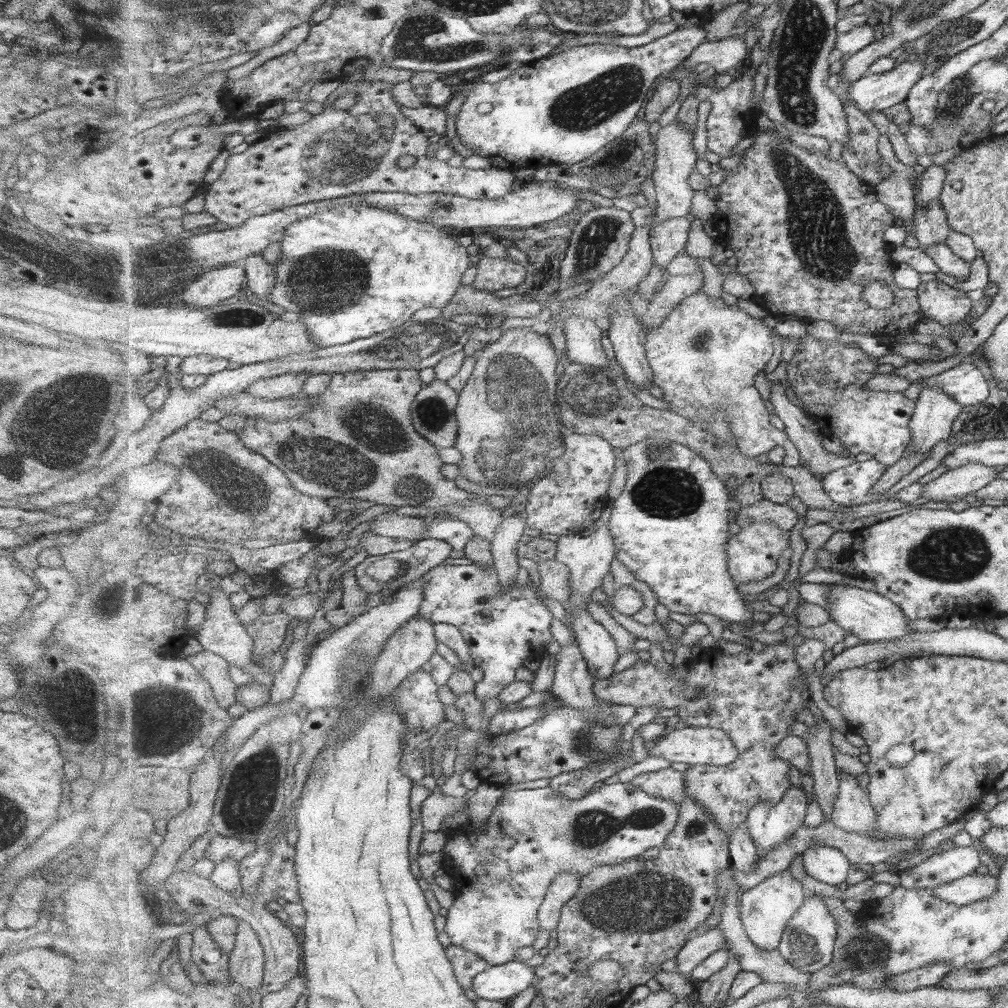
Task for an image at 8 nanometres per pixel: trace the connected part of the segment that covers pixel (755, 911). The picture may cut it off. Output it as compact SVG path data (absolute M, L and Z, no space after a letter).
M789 869L767 878L755 888L745 891L741 898L740 914L749 938L763 950L777 950L782 943L785 927L795 913L801 909L807 895L808 892L803 888L803 884Z

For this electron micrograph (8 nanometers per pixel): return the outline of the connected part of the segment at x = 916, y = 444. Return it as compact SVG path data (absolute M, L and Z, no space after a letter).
M939 385L923 388L916 400L915 413L909 422L912 442L907 448L907 455L930 453L937 443L948 439L963 408L953 395L945 393Z

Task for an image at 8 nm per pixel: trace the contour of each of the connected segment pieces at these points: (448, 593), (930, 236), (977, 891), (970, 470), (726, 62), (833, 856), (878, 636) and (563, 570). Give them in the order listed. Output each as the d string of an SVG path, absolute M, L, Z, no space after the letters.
M473 563L469 566L441 564L423 577L427 582L419 616L436 625L452 625L462 631L474 665L484 673L475 691L483 702L513 684L525 660L529 656L544 656L547 646L555 641L551 634L553 614L530 582L525 585L513 583L509 585L511 589L503 589L495 568L481 568Z
M940 198L929 202L929 206L919 206L915 212L915 235L924 247L946 242L953 228L948 222L947 210L943 208Z
M979 873L969 874L951 884L941 884L933 888L935 896L966 906L973 902L981 902L985 898L991 898L999 888L998 877L989 874L981 875Z
M971 463L958 469L948 469L936 480L925 484L923 486L923 494L921 494L921 497L931 501L939 501L940 499L941 501L961 501L965 496L974 495L979 490L986 488L996 479L999 479L999 470L997 470L997 468L988 467L981 463Z
M744 34L734 35L718 42L703 42L688 60L677 70L675 76L689 74L696 66L706 64L716 70L716 74L727 74L735 70L741 60L750 52Z
M829 845L809 847L803 854L803 862L811 877L836 887L847 880L853 866L841 850Z
M831 584L835 588L829 592L829 613L833 616L833 622L837 622L848 634L856 635L865 643L880 641L901 641L909 637L911 633L911 619L905 614L903 607L897 605L893 599L879 594L876 590L864 590L849 584Z
M557 559L537 562L539 588L549 598L564 604L571 598L571 570Z

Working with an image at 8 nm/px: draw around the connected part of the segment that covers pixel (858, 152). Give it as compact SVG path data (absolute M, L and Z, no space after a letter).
M842 54L842 56L838 55L838 57L834 58L839 59L842 64L840 73L841 79L835 91L841 97L841 100L843 100L843 104L845 104L844 108L845 112L847 112L847 120L849 120L849 132L851 132L850 142L848 142L850 148L842 152L842 160L846 162L846 165L857 174L859 178L864 179L865 183L876 186L883 181L883 173L881 173L882 155L880 154L880 137L882 135L875 122L871 120L871 117L865 111L862 111L855 101L851 101L851 97L849 97L854 83L844 82L843 68L847 63L847 59L850 58L850 55Z

